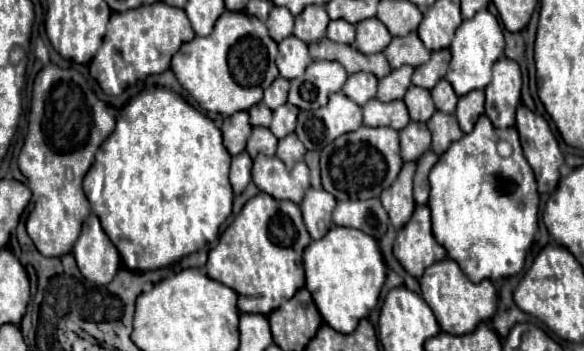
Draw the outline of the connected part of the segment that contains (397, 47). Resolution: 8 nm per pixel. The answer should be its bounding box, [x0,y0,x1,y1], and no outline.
[383,32,431,68]

